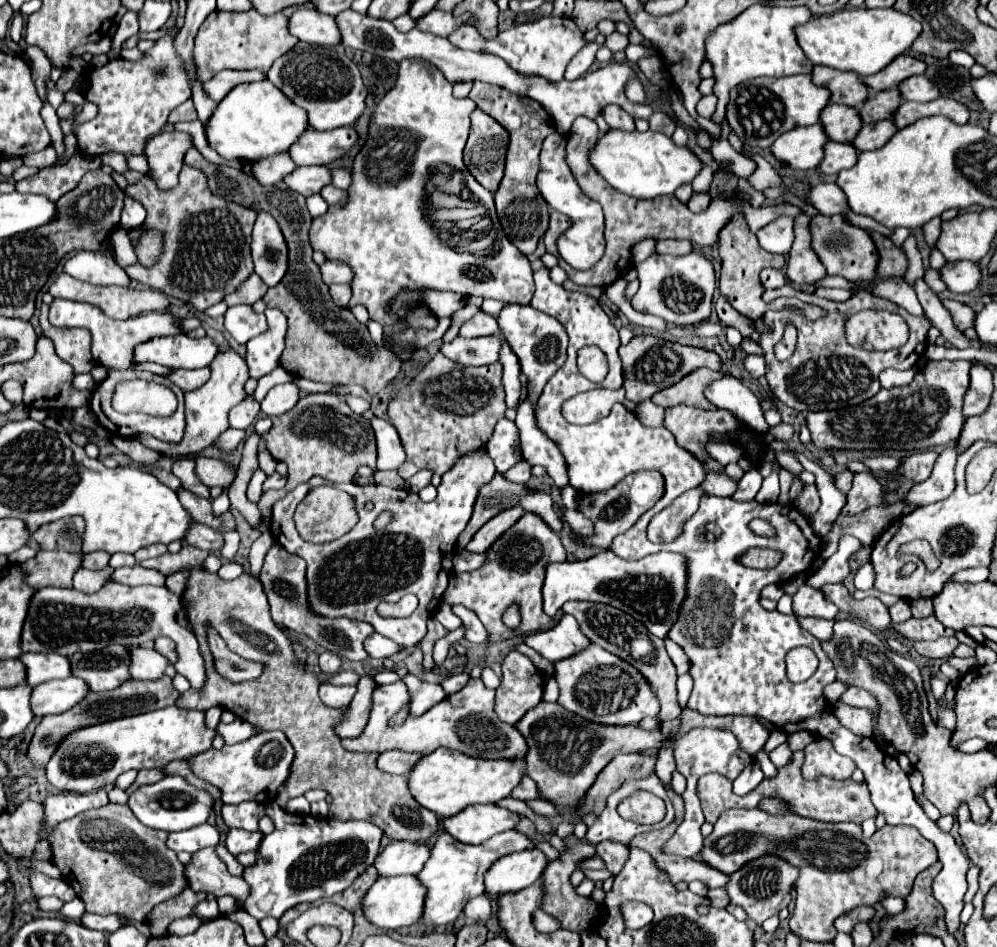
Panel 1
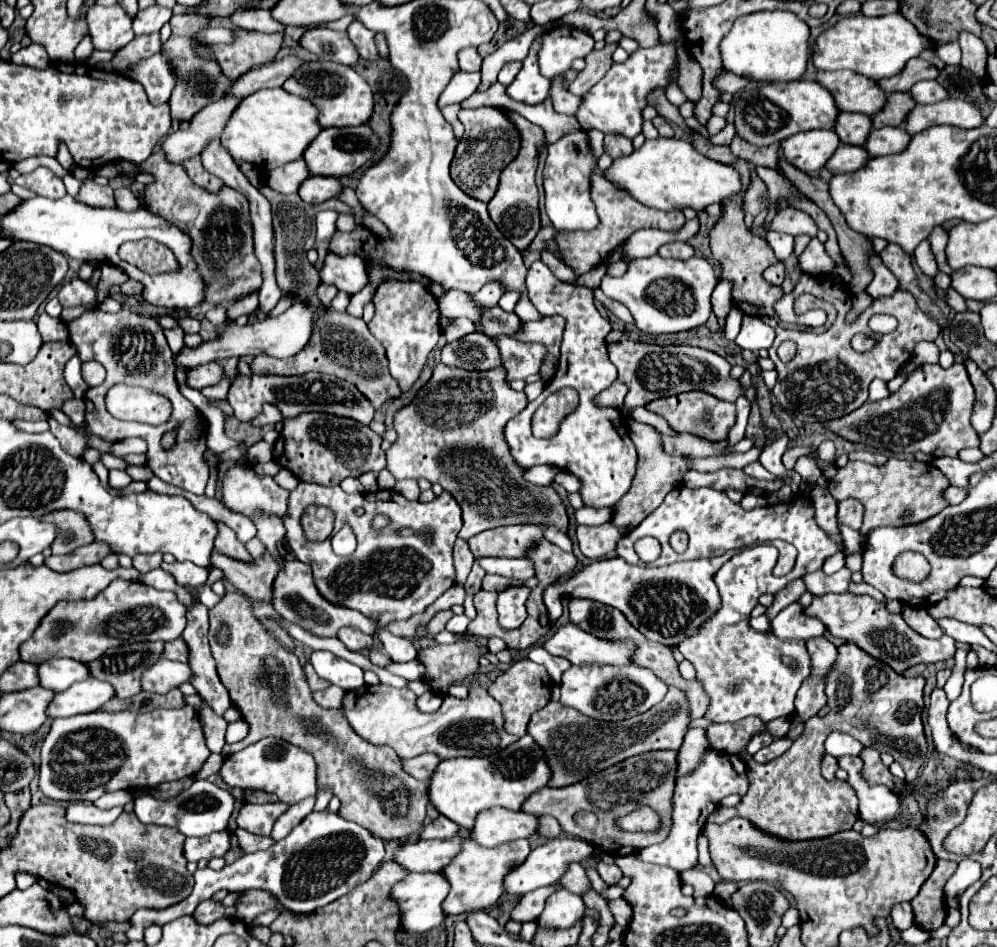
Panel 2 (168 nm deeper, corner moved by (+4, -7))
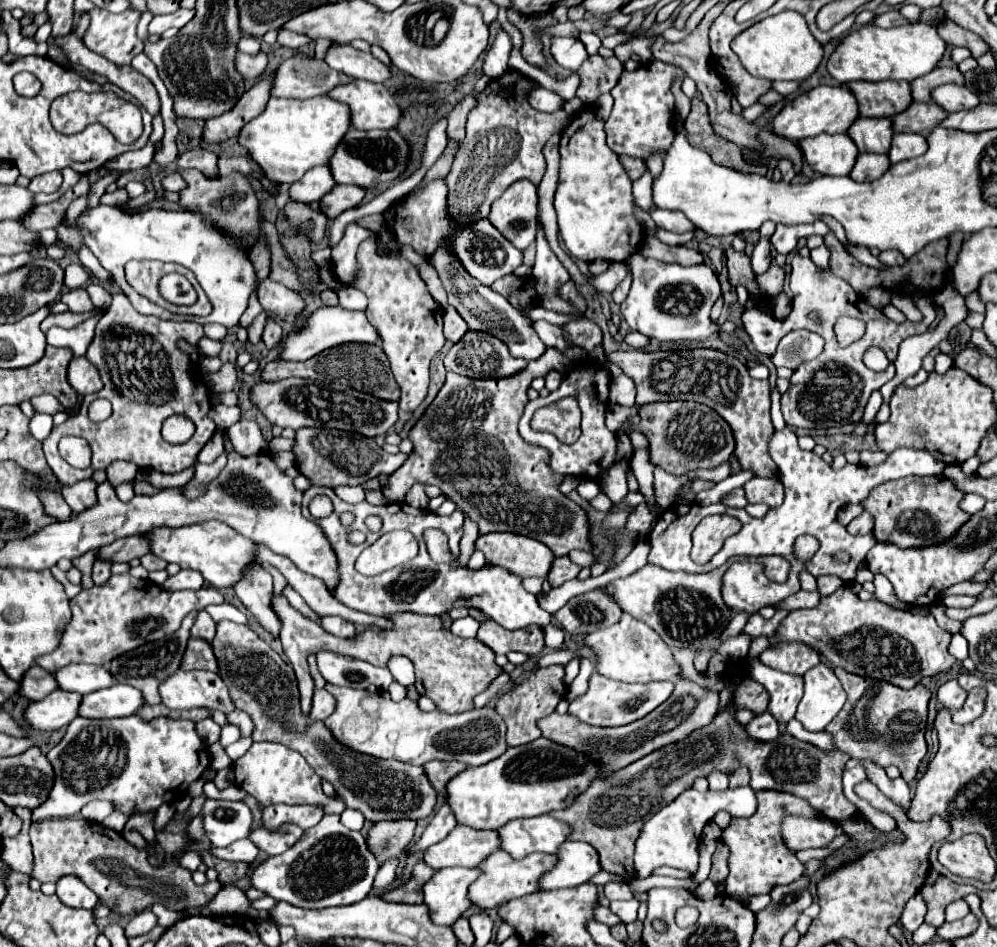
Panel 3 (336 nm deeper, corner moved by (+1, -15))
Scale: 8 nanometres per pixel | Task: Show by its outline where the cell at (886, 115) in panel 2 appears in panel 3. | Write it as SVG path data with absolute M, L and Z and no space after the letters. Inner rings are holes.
M934 101L928 103L912 103L906 111L892 117L892 131L894 133L920 133L928 137L932 129L946 117L948 113L942 111Z

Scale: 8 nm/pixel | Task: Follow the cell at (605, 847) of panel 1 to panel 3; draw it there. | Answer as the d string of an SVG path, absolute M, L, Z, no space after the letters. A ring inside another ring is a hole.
M610 881L604 885L604 895L614 901L614 899L632 899L632 891L628 887L628 883L616 883L616 881Z

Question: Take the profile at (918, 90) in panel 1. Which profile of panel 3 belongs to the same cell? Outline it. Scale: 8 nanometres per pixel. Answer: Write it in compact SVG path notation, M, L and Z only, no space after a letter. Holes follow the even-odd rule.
M940 85L940 87L932 89L932 99L946 113L972 109L972 107L976 107L980 103L978 97L972 91L968 91L966 87L958 87L958 85Z

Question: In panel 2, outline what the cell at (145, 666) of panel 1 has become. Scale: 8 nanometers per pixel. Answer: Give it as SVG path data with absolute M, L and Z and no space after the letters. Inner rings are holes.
M159 659L151 669L143 673L143 691L165 695L191 679L191 667L187 663Z

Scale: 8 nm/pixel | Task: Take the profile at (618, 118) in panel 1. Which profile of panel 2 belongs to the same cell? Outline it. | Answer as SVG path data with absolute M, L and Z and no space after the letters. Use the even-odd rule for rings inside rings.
M605 135L605 151L611 157L623 157L623 155L631 155L633 153L633 145L629 139L621 137L621 135Z

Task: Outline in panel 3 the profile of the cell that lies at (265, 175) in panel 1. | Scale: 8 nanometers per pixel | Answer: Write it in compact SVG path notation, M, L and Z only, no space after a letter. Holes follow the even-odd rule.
M326 165L314 167L310 171L306 171L306 175L302 175L302 179L294 181L290 185L290 199L292 201L302 201L302 203L314 203L318 201L322 195L326 195L326 191L330 191L334 187L334 179L328 171Z

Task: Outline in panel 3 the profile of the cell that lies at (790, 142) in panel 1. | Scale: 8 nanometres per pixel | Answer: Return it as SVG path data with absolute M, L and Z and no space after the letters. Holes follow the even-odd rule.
M848 135L806 137L798 145L806 163L818 175L848 175L858 157L858 147Z

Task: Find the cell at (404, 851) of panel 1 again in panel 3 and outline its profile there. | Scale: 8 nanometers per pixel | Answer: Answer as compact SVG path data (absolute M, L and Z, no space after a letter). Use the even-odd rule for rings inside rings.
M456 825L444 841L426 849L424 863L436 871L444 867L476 867L496 849L496 831L478 831L466 825Z

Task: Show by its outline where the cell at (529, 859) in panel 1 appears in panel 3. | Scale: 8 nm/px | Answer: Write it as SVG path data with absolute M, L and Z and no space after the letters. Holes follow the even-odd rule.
M564 841L556 853L556 865L538 879L540 889L578 887L600 871L598 853L582 841Z

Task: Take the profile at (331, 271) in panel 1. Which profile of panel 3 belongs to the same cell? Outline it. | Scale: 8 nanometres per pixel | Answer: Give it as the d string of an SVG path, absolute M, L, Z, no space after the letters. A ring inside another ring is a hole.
M352 223L346 227L342 241L336 247L332 247L332 271L342 285L352 285L358 279L360 265L356 261L356 249L370 235L372 231Z

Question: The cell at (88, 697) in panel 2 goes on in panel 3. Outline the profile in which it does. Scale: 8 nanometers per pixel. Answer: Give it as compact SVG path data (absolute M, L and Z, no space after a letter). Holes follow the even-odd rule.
M118 683L84 695L78 705L78 715L86 719L110 719L134 715L142 705L142 695L134 687Z

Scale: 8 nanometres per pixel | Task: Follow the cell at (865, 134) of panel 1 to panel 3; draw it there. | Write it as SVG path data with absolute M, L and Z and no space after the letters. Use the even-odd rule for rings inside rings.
M894 133L892 137L892 147L890 147L890 161L900 163L904 159L914 159L920 157L922 153L926 153L928 145L926 139L922 135L914 135L914 133Z

